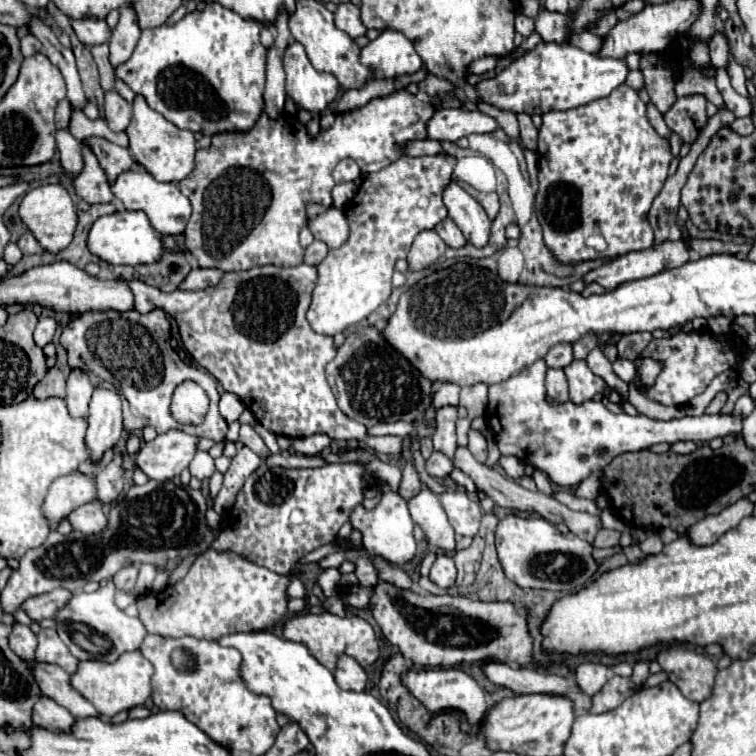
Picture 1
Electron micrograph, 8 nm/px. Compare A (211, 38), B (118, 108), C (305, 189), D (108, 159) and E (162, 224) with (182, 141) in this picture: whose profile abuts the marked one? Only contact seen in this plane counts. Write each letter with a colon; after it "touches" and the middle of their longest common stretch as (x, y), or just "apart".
A: touches (163, 115)
B: touches (131, 116)
C: touches (192, 168)
D: touches (131, 154)
E: touches (159, 179)

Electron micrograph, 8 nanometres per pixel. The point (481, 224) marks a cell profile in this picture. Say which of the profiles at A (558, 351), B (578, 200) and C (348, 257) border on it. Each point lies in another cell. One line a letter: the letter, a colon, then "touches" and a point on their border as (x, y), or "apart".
A: apart
B: apart
C: touches (442, 197)

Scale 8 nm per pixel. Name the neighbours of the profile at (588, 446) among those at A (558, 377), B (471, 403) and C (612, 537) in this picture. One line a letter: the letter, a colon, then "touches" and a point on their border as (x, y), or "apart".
A: touches (547, 393)
B: touches (487, 400)
C: apart

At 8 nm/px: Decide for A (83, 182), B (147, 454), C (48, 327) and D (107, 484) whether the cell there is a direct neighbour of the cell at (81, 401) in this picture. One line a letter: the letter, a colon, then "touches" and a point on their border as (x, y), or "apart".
A: apart
B: apart
C: apart
D: apart

